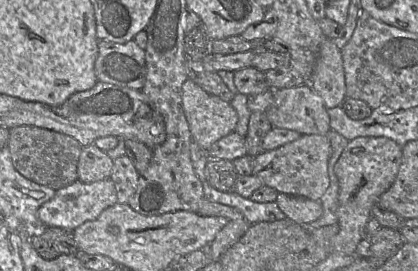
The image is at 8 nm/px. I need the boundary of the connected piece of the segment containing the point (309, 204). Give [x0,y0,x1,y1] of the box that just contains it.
[276,193,323,224]

